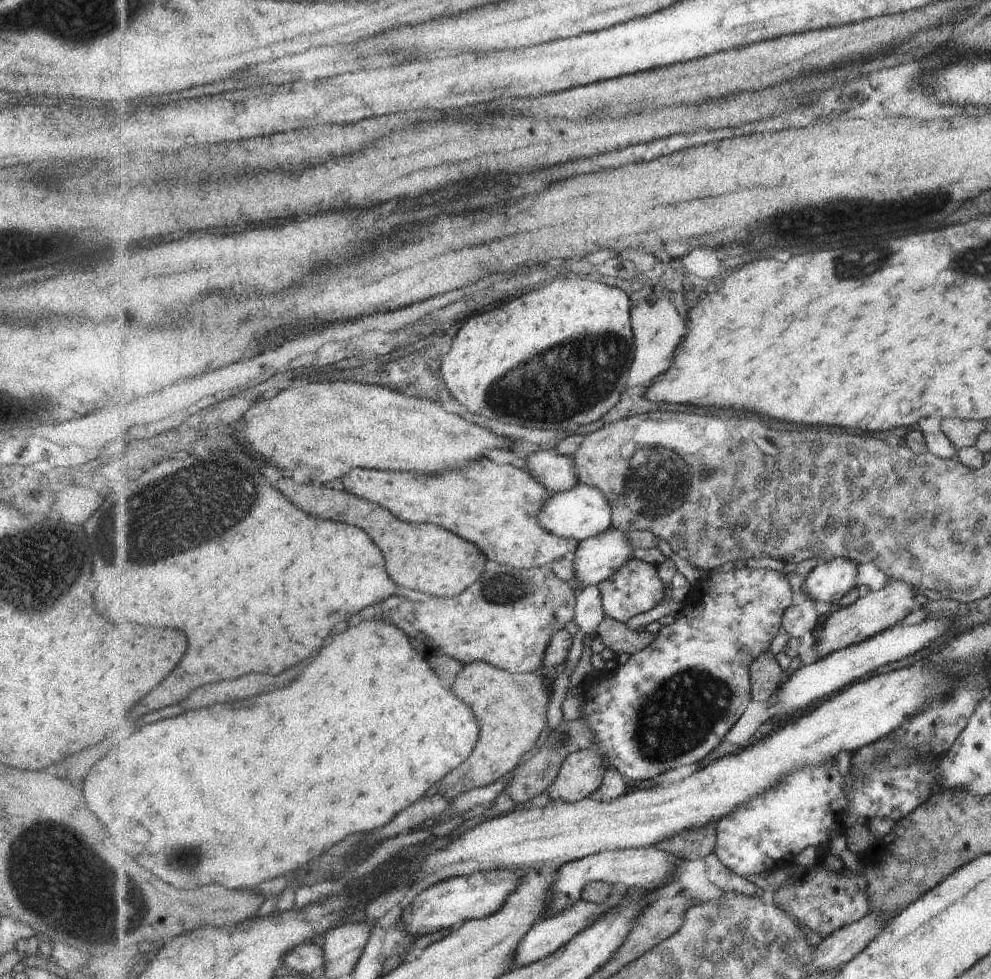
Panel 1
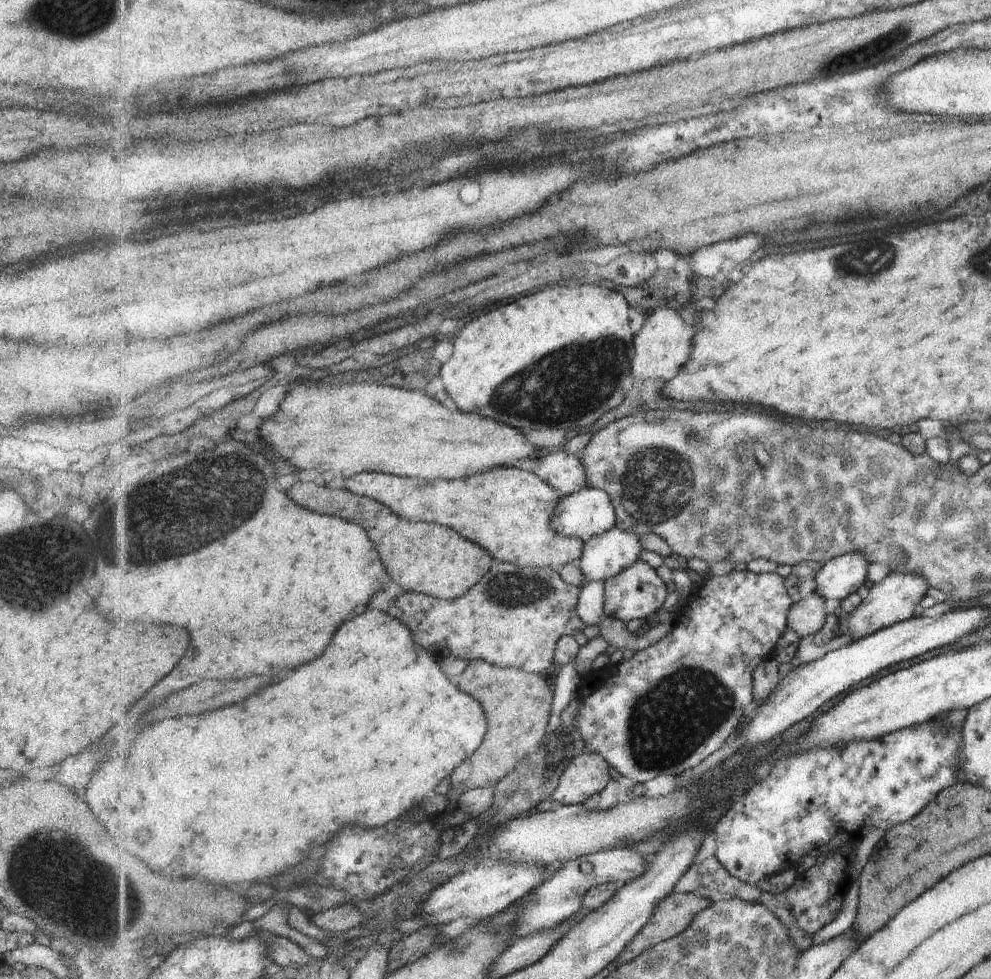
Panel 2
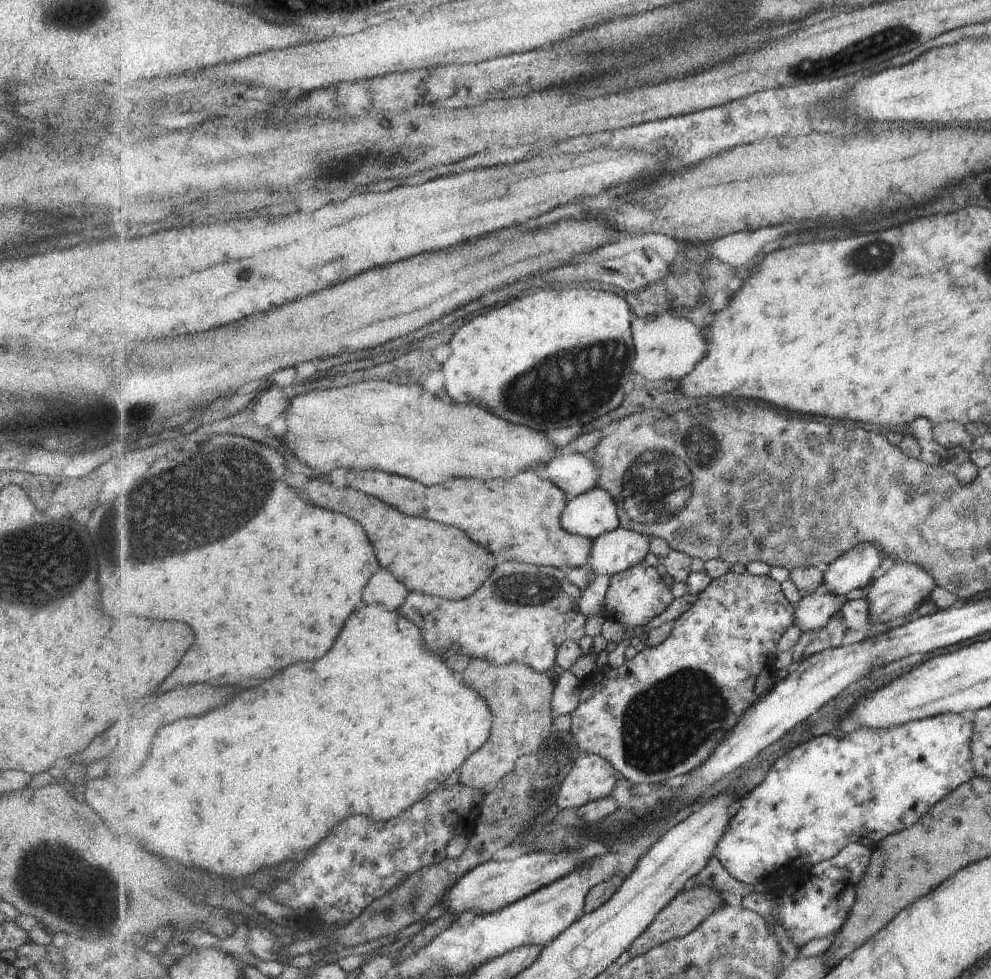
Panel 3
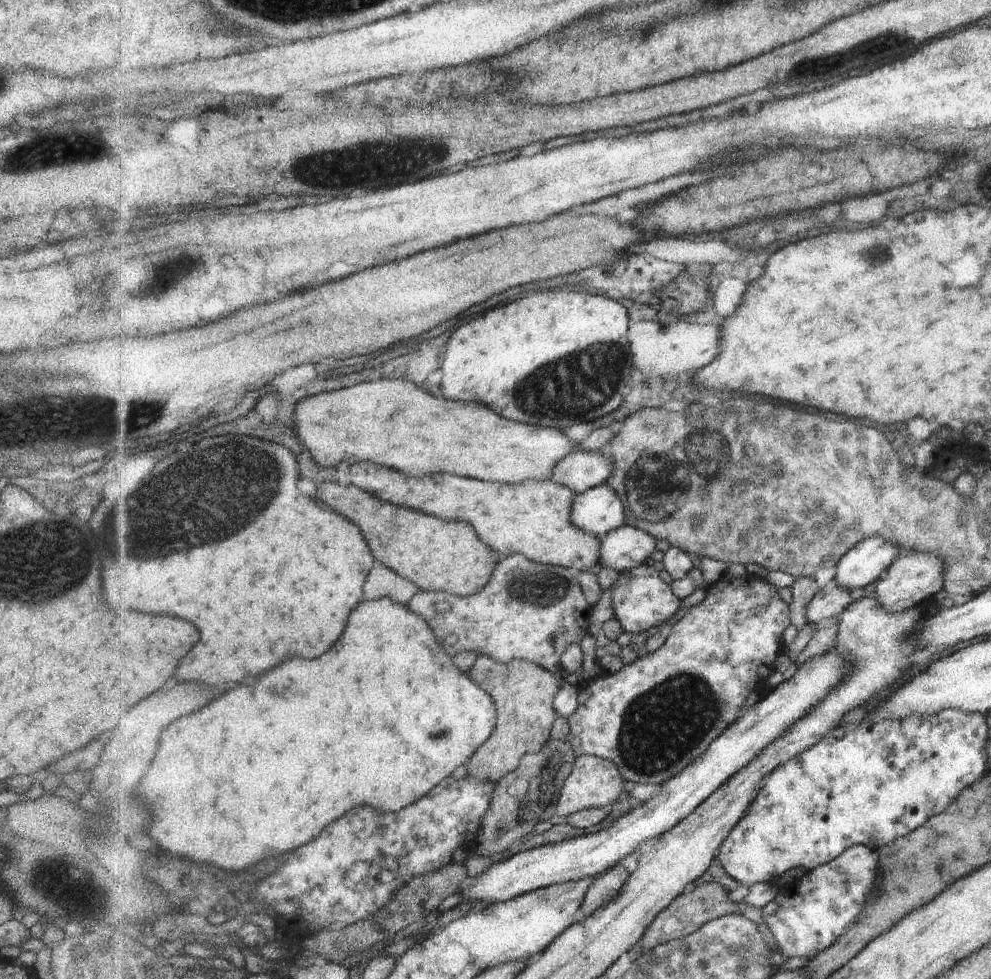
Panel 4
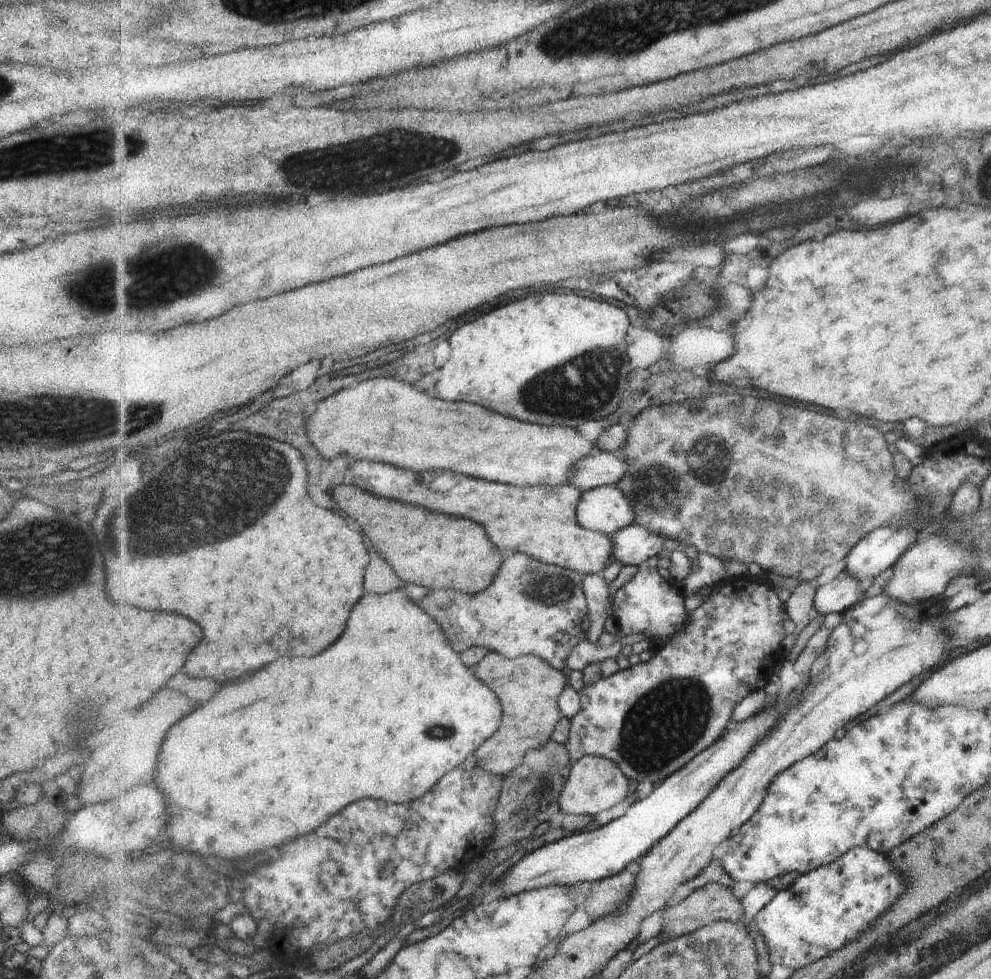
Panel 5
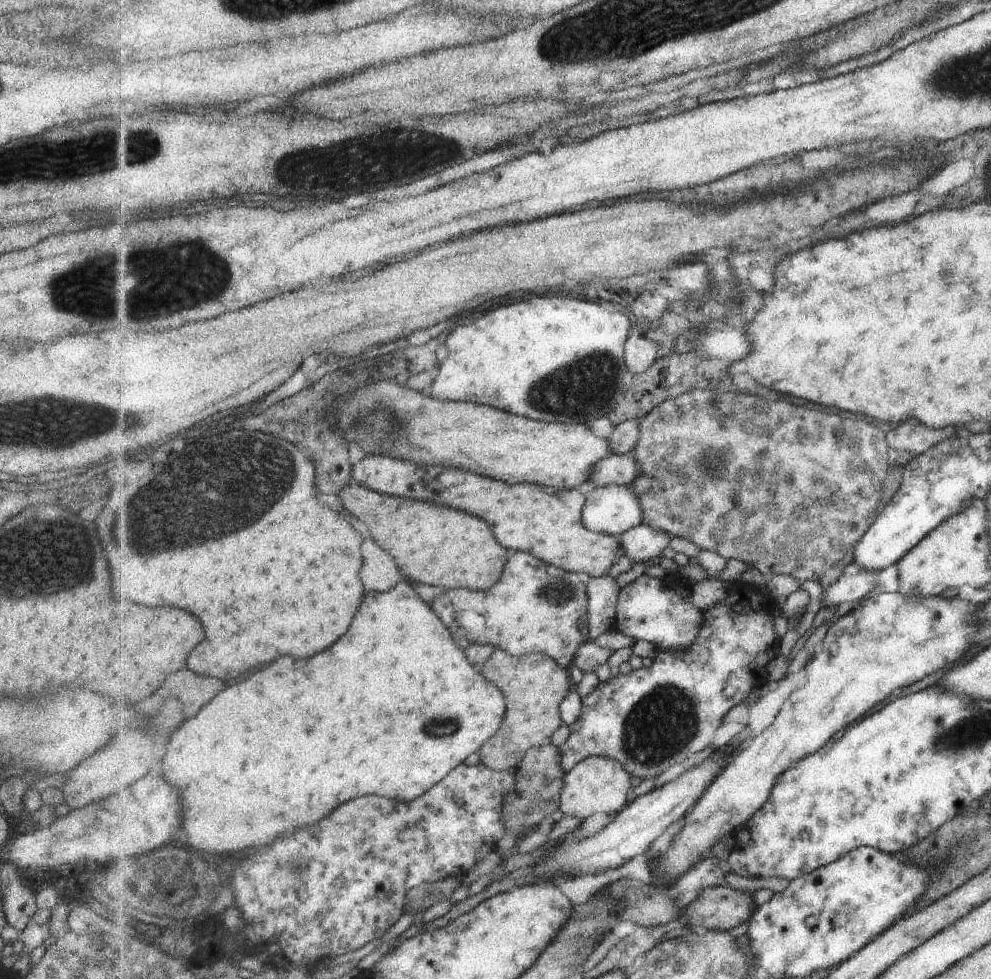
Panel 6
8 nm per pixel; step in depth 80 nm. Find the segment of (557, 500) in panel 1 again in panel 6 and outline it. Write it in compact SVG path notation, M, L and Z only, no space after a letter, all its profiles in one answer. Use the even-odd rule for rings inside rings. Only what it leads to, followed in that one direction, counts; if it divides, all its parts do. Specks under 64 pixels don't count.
M627 485L597 488L586 500L583 524L589 530L619 536L643 524L642 500Z

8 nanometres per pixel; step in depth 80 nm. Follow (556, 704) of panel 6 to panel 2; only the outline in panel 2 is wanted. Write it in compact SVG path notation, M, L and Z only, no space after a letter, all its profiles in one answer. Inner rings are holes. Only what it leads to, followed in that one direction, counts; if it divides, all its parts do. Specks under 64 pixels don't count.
M475 660L461 674L459 688L483 704L489 718L489 732L483 746L466 760L451 776L449 793L468 791L474 788L491 788L513 772L521 758L537 752L547 732L553 708L553 692L545 678L537 673L528 673L515 667L499 668L483 660ZM497 692L497 708L491 708L491 694Z

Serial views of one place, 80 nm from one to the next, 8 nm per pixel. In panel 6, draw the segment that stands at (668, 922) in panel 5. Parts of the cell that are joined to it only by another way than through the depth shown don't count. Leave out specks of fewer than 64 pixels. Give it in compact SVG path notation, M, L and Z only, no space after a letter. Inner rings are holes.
M729 887L707 888L699 892L699 896L688 906L683 908L680 919L685 919L685 925L693 926L693 930L731 930L746 921L749 921L755 910L753 893L742 890L733 890Z

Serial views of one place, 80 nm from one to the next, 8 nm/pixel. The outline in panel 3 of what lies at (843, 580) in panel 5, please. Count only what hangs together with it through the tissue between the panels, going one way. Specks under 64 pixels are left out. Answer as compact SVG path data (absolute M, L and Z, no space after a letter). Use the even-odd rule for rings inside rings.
M823 583L813 593L803 597L796 605L797 610L795 615L796 620L799 620L797 626L800 628L800 631L808 630L819 632L821 629L825 628L836 615L841 615L841 610L848 599L850 599L850 597L845 598L842 595L835 594L835 592L831 592L831 590L827 588L827 584Z

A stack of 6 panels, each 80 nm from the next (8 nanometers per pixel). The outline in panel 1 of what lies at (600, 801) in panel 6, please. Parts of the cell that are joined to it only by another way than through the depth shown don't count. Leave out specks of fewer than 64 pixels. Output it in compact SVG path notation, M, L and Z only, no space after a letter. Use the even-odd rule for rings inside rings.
M594 750L571 753L562 764L553 786L547 790L551 801L579 802L601 788L608 762Z

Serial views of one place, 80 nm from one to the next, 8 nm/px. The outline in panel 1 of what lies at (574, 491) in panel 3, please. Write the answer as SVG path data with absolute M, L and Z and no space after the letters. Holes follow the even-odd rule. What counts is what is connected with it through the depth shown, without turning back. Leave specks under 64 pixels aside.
M541 448L530 454L526 461L529 472L552 494L570 491L579 483L572 457Z

